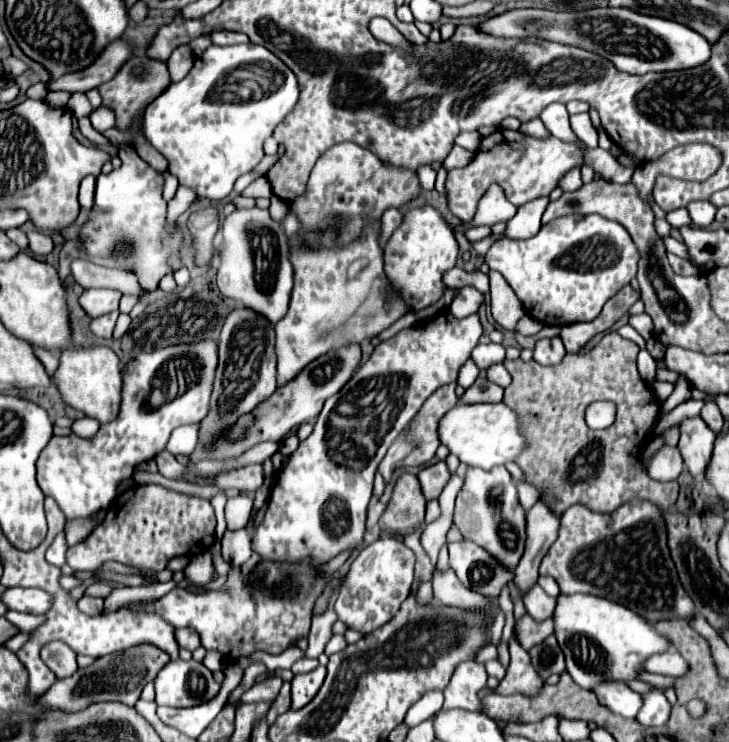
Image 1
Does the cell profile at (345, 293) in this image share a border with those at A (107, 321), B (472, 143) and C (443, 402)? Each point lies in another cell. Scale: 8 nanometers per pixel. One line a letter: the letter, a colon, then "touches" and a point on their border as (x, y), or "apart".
A: apart
B: apart
C: apart

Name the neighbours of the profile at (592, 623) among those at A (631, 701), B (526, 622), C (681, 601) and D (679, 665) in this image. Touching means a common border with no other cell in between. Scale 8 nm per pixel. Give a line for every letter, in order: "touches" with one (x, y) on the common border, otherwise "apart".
A: touches (609, 679)
B: touches (553, 624)
C: touches (614, 601)
D: touches (654, 655)

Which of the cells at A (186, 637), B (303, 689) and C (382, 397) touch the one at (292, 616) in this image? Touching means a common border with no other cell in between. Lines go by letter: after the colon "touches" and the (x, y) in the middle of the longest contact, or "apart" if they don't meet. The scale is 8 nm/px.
A: touches (194, 629)
B: apart
C: touches (292, 562)

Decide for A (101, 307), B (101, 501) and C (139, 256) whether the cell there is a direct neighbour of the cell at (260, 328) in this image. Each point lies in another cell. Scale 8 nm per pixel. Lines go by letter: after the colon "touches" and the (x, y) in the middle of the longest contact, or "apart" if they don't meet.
A: apart
B: touches (212, 383)
C: apart

